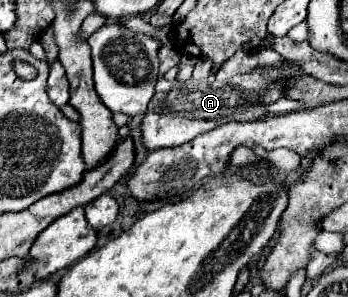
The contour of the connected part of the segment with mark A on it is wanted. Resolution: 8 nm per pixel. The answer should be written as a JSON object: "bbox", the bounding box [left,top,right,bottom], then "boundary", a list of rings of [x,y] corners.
{"bbox":[141,71,285,151],"boundary":[[[251,71],[237,75],[231,83],[179,83],[159,79],[155,95],[151,97],[149,109],[141,121],[143,147],[155,151],[161,147],[177,147],[189,143],[201,133],[207,133],[229,121],[257,121],[267,115],[265,107],[283,97],[285,79],[277,79],[277,71]]]}

